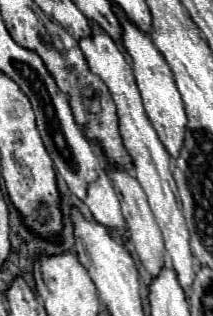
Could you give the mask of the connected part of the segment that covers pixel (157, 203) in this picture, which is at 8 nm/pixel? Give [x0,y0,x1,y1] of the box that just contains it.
[78,23,196,293]

